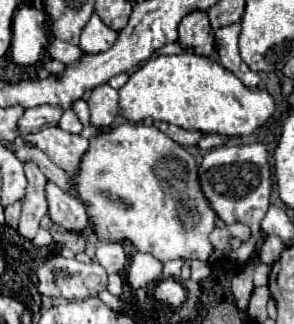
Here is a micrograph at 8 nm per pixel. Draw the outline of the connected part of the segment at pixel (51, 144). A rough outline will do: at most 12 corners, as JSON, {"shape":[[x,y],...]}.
{"shape":[[57,125],[23,135],[75,175],[89,141]]}

